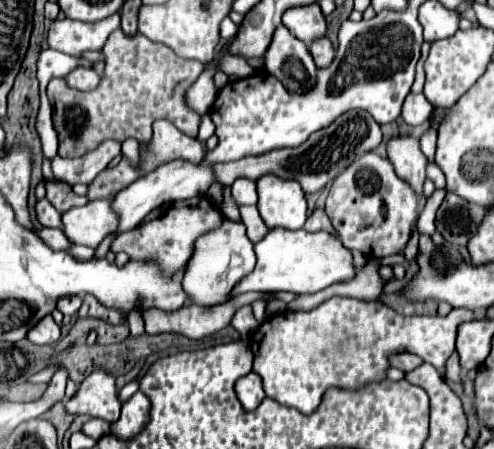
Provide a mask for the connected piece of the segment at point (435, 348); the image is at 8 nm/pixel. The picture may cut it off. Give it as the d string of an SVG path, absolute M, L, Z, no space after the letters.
M331 297L323 301L319 307L311 311L283 311L273 315L255 331L251 339L253 351L253 371L263 379L265 395L275 399L281 405L295 407L301 413L313 413L321 403L321 395L329 387L357 389L369 381L385 379L385 371L389 367L387 355L409 351L419 355L423 361L431 363L441 377L445 377L445 363L449 355L455 351L457 329L465 321L473 321L475 313L471 309L451 309L449 315L421 315L421 317L403 317L395 313L381 301L359 301L353 297Z

